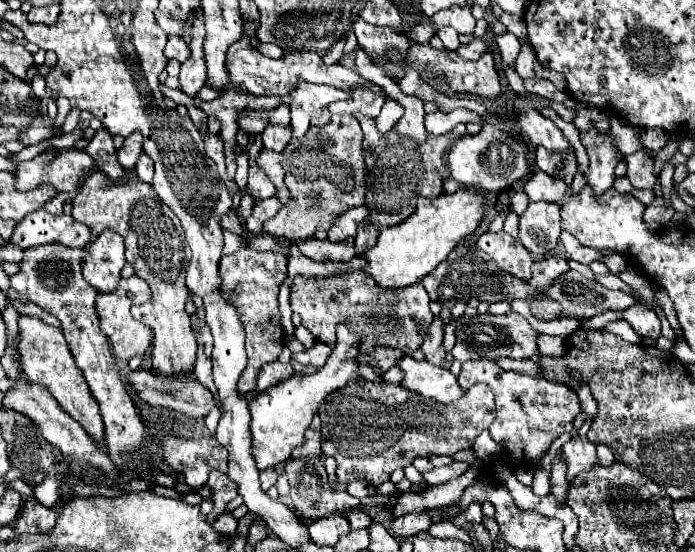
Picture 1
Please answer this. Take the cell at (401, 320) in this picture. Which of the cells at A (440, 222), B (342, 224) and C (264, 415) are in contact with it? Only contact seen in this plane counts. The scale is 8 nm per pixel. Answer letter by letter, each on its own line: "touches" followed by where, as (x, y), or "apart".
A: touches (384, 288)
B: apart
C: touches (348, 329)

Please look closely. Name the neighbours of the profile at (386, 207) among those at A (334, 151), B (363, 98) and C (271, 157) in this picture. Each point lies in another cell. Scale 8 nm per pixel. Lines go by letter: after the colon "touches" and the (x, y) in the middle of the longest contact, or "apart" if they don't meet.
A: touches (363, 156)
B: touches (364, 114)
C: apart

